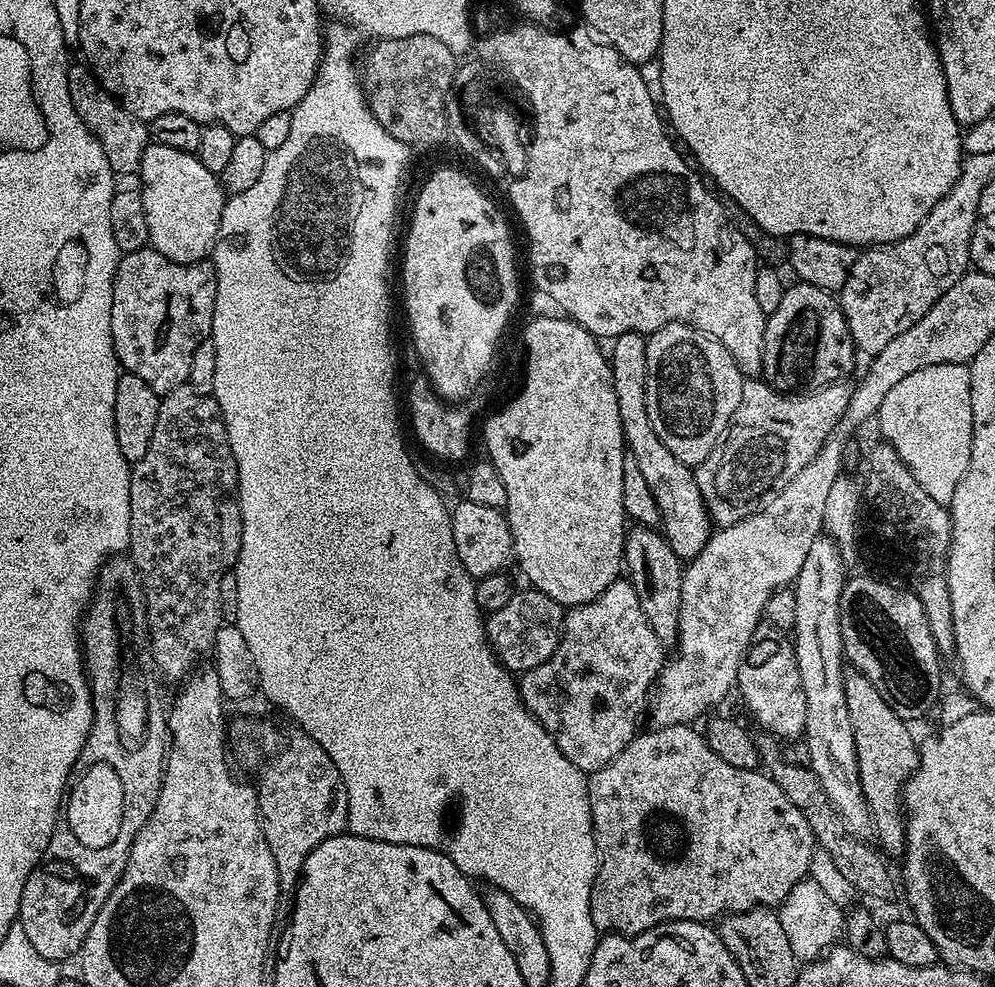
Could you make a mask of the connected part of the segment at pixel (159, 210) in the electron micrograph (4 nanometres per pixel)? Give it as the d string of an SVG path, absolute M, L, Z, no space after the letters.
M152 142L142 154L139 180L138 191L146 206L146 226L150 226L149 245L176 264L207 261L215 253L216 239L220 237L220 219L226 199L217 173L206 170L206 166L202 166L202 162L198 162L198 158L191 152L174 150L165 144Z

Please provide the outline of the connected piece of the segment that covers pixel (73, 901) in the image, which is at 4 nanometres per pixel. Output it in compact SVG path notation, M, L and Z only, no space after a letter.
M34 869L22 890L18 922L42 958L64 962L67 956L75 957L79 953L107 896L104 892L84 892L84 884L80 884L80 880L67 882Z

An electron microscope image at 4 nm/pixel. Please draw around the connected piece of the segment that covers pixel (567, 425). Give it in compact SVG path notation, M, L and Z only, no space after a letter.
M540 316L527 321L532 332L528 335L528 344L532 344L532 368L528 368L528 388L524 388L524 396L512 404L512 408L499 409L497 416L492 416L484 424L484 444L488 447L487 459L502 474L502 482L506 482L506 498L508 506L506 515L512 531L512 551L515 563L520 563L524 576L537 592L546 594L546 598L554 598L565 609L576 608L580 604L598 598L621 575L624 563L624 537L626 535L626 517L622 502L622 466L626 441L622 430L622 418L618 418L618 398L612 385L612 370L609 361L600 353L597 337L587 332L583 326L571 318L556 316Z

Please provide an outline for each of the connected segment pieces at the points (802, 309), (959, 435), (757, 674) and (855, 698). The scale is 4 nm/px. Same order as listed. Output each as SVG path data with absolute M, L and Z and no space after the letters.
M803 282L793 285L785 287L778 310L767 317L764 325L762 376L776 391L785 394L800 394L843 381L851 374L858 357L837 297L818 286Z
M935 364L914 370L886 394L878 413L880 432L914 474L918 486L934 502L951 505L954 490L970 466L974 414L970 400L970 374L964 364Z
M764 636L753 639L745 657L742 658L741 668L738 670L735 687L744 699L748 712L761 724L765 733L771 733L776 738L785 736L792 740L803 737L806 726L806 690L802 690L802 678L798 674L798 662L796 661L796 649L791 643L779 640L776 636Z
M848 670L844 673L846 710L850 710L850 726L854 730L854 746L858 758L858 774L862 794L872 812L875 835L880 835L879 847L885 853L904 851L904 821L902 793L909 776L918 763L918 744L908 733L909 725L878 694L878 690L862 673Z

